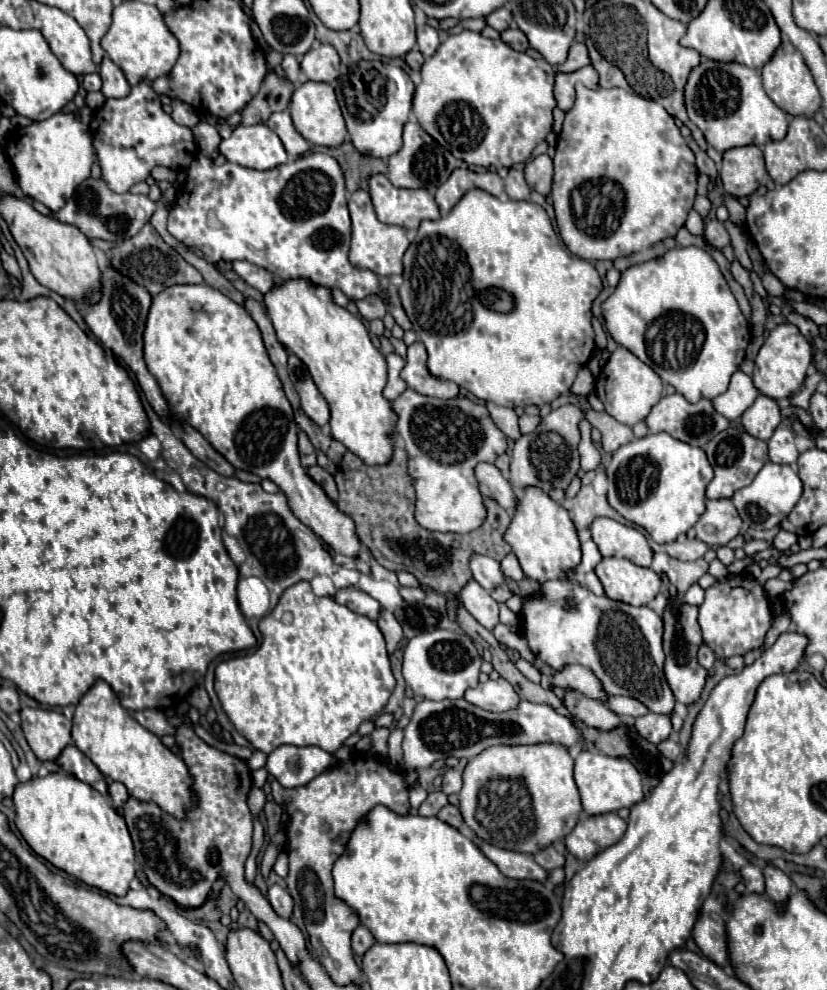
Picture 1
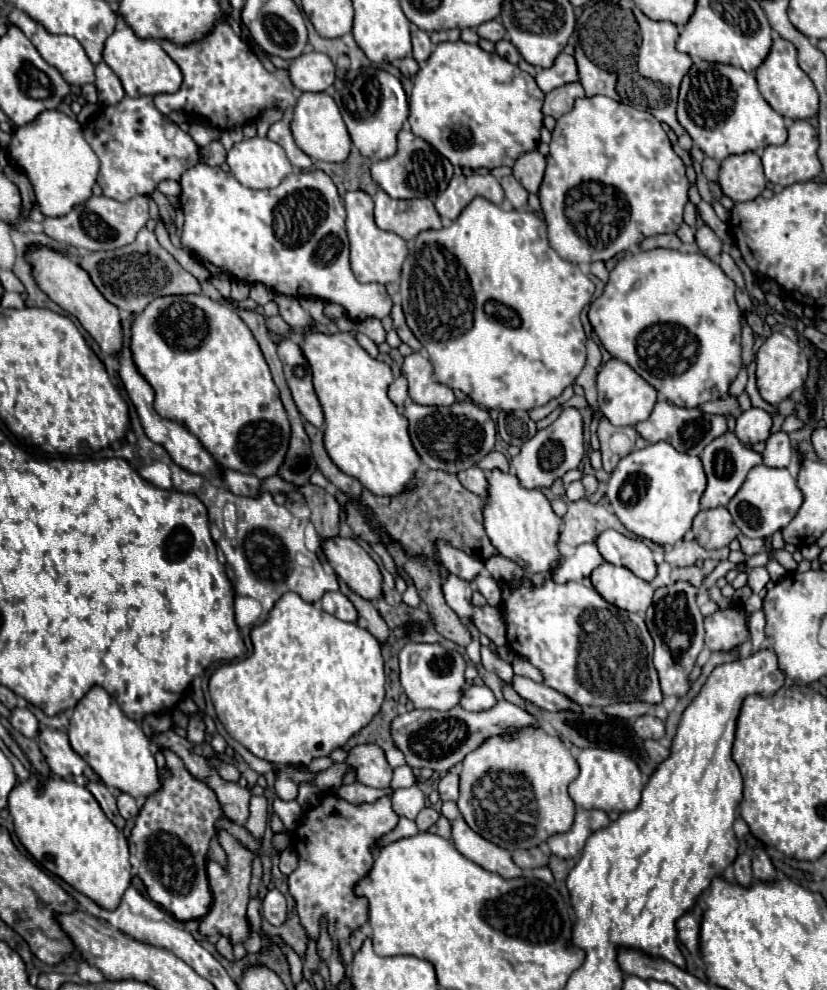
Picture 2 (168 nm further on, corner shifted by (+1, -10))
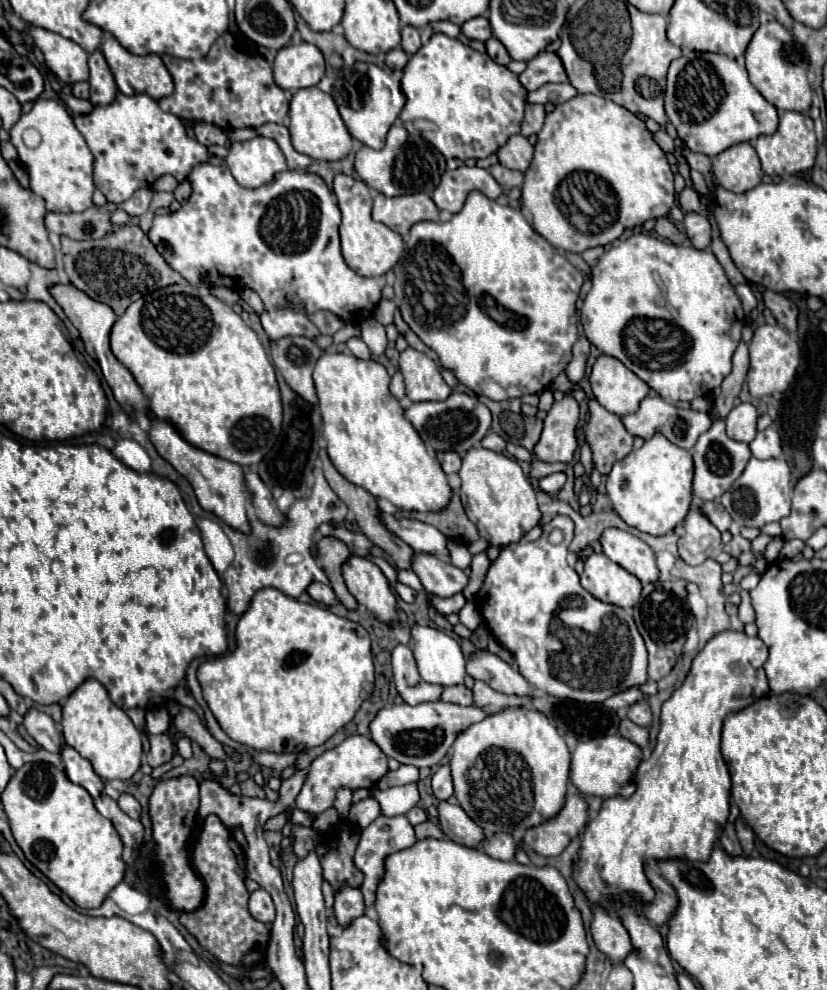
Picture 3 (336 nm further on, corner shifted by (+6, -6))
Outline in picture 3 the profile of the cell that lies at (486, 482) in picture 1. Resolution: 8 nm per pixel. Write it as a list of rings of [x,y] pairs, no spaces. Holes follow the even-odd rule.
[[[439,452],[437,458],[445,474],[457,474],[461,470],[461,456],[457,452]]]

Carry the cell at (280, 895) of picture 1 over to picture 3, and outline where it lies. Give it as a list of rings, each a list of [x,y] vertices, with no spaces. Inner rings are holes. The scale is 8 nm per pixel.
[[[263,888],[255,890],[249,898],[249,912],[255,920],[263,922],[263,924],[269,924],[273,922],[273,916],[275,916],[275,908],[273,908],[273,898],[269,896],[269,892],[265,892]]]

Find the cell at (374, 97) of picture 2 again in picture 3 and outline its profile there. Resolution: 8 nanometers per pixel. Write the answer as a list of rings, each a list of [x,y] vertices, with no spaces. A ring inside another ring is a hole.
[[[355,62],[351,68],[341,68],[331,96],[349,134],[373,150],[385,146],[385,136],[405,106],[405,96],[401,88],[389,78],[389,74],[385,74],[379,66],[367,62]],[[395,90],[399,90],[397,96]]]

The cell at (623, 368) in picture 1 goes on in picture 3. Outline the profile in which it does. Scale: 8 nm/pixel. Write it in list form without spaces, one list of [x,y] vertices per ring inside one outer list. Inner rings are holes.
[[[605,354],[595,360],[589,380],[599,404],[617,416],[637,412],[641,400],[651,390],[617,358]]]

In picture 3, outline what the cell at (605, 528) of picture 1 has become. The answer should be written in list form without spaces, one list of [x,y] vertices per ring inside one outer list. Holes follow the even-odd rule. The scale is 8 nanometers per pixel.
[[[607,528],[601,536],[601,546],[607,558],[635,574],[641,582],[657,582],[659,570],[655,566],[655,552],[637,536],[619,528]]]

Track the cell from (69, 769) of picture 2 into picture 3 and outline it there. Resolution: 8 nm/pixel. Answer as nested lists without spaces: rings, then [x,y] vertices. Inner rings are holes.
[[[63,744],[61,748],[61,762],[65,766],[65,774],[73,784],[83,786],[91,796],[99,796],[103,792],[103,780],[93,772],[91,762],[81,758],[75,748]]]

